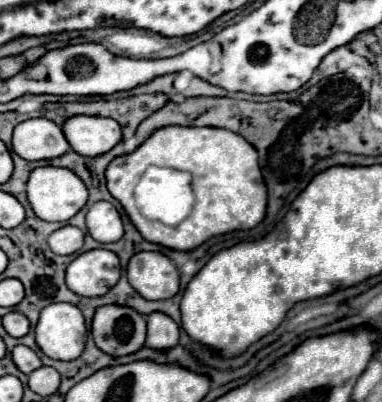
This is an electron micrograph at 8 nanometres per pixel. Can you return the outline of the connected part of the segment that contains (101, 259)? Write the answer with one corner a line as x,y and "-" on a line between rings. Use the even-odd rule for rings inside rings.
89,250
67,266
67,286
79,296
103,296
121,276
121,264
111,250

